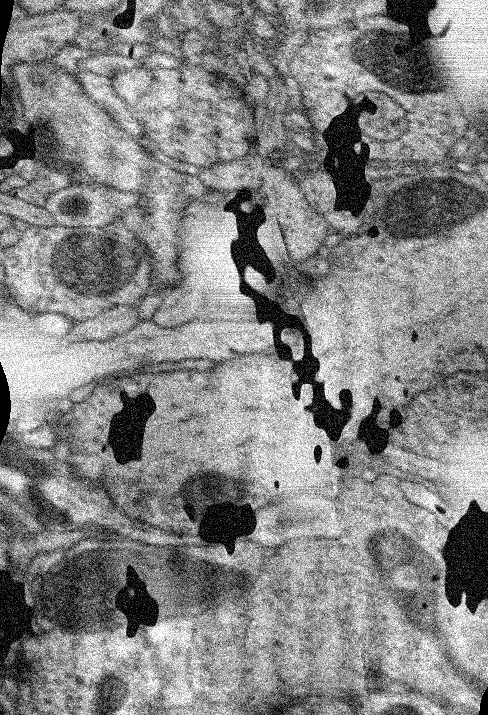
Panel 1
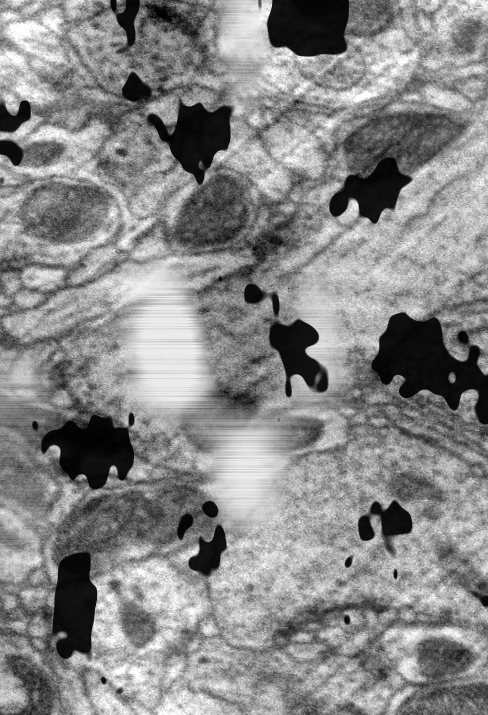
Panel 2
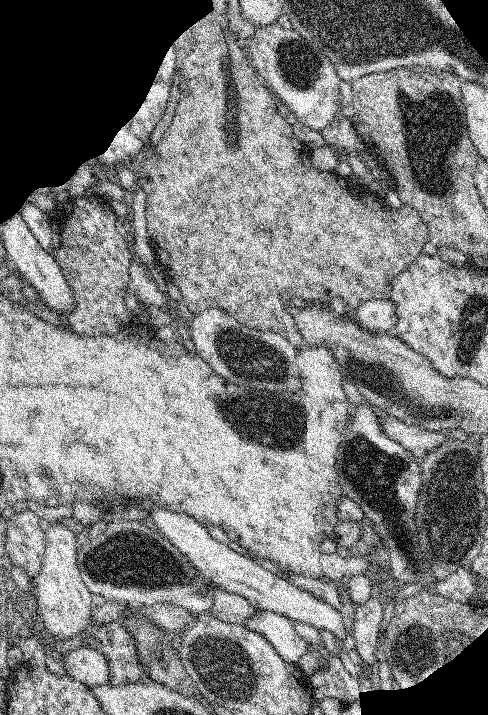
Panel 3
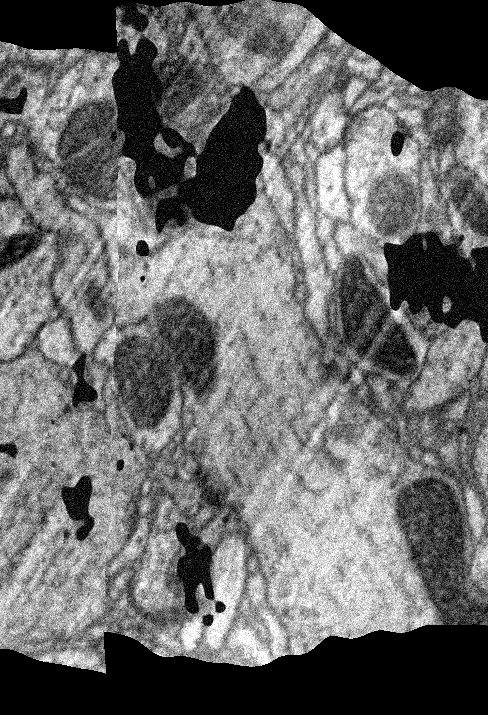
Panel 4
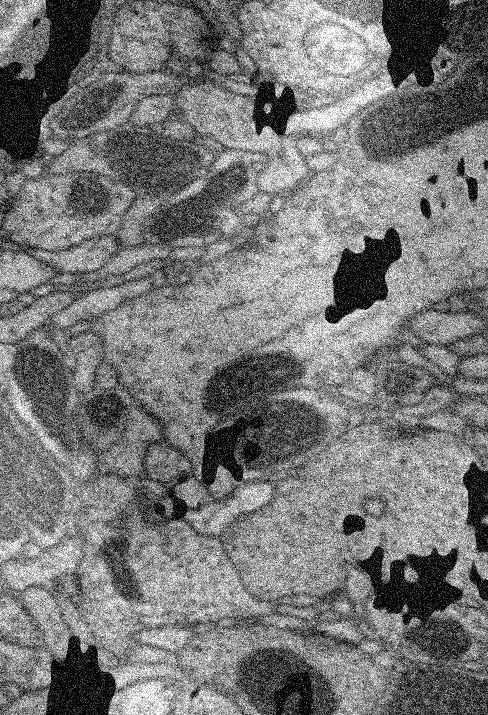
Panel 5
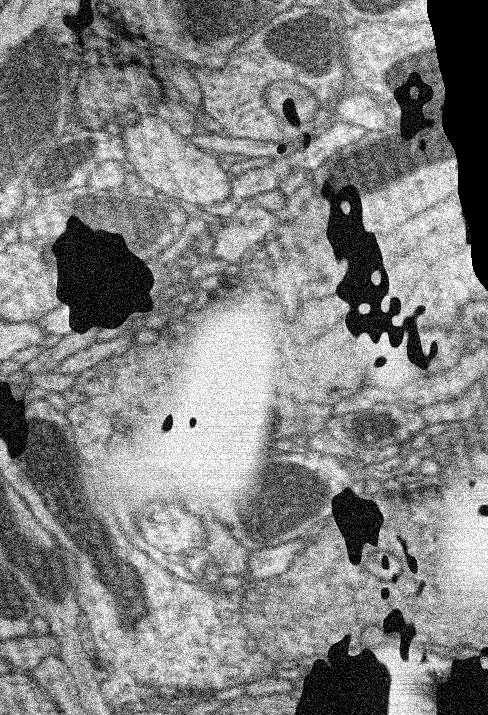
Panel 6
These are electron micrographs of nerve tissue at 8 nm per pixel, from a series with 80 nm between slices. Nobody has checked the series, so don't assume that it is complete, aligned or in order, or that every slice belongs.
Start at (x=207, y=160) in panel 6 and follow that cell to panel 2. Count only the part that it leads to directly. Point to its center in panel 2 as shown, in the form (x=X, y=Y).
(x=234, y=145)

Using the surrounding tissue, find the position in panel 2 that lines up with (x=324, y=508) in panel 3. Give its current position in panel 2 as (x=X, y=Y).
(x=103, y=384)

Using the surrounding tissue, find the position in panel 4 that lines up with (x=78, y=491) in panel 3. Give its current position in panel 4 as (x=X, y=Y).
(x=368, y=413)

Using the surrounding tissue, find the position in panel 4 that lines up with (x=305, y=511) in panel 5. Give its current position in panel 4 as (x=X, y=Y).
(x=54, y=449)

